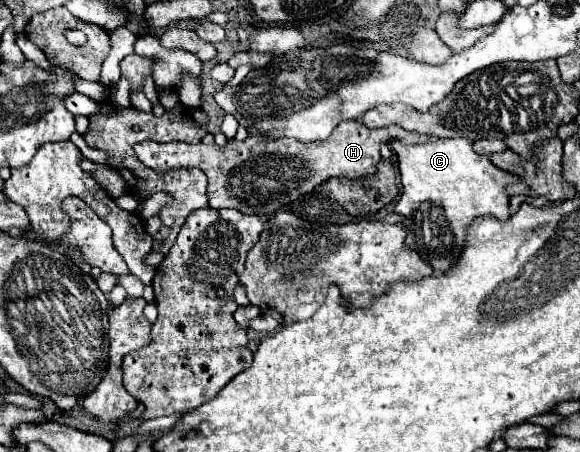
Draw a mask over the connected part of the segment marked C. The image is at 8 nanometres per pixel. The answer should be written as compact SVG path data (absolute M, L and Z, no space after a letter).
M431 137L423 145L405 145L401 141L391 141L391 149L397 153L399 173L403 195L397 201L395 213L403 217L403 227L407 231L407 245L417 251L435 271L441 275L459 259L461 247L465 243L465 227L483 215L491 215L495 219L509 219L509 195L505 193L505 185L519 181L517 175L511 175L499 167L495 167L487 155L477 155L473 151L473 143L469 139L437 139Z

